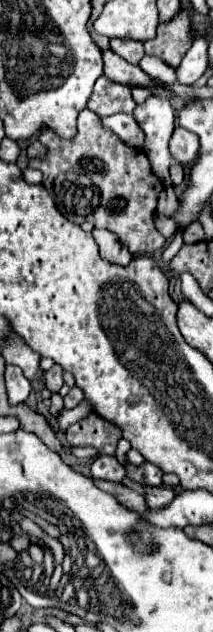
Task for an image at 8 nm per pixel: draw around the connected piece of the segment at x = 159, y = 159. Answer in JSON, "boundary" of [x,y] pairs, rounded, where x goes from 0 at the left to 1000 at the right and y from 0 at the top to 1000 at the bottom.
{"boundary":[[[704,153],[629,172],[629,188],[685,210],[685,245],[714,271],[770,293],[808,293],[789,277],[789,264],[808,258],[789,220],[817,207],[817,169],[789,157]]]}

